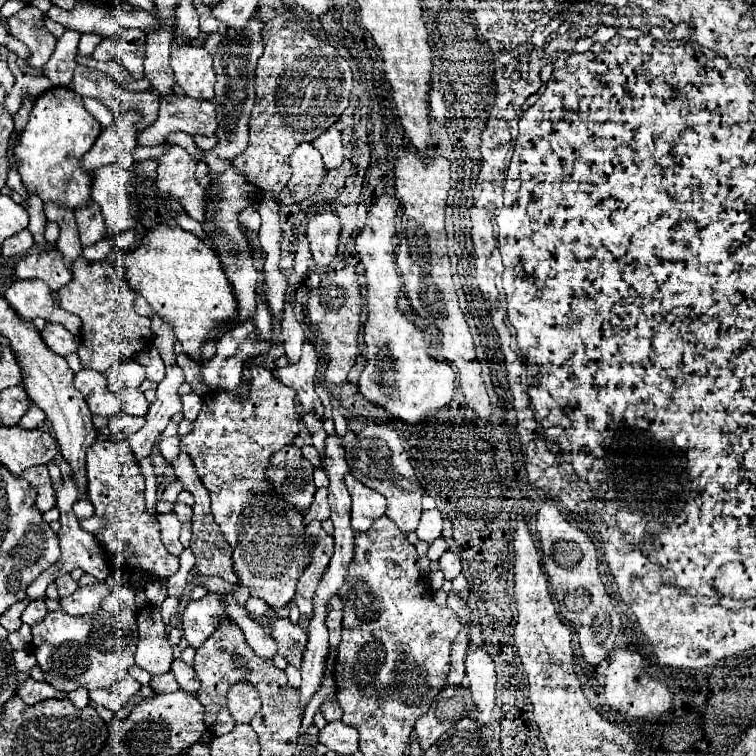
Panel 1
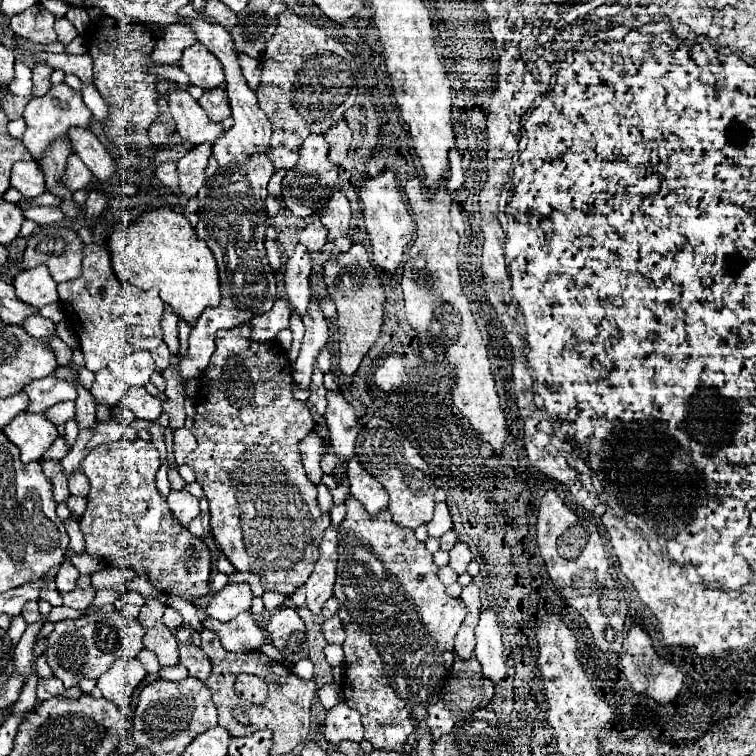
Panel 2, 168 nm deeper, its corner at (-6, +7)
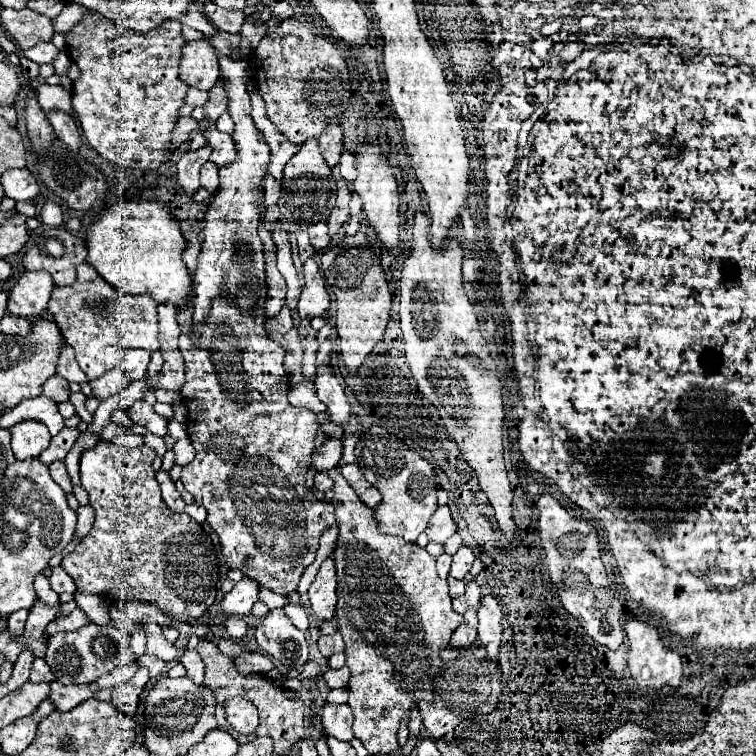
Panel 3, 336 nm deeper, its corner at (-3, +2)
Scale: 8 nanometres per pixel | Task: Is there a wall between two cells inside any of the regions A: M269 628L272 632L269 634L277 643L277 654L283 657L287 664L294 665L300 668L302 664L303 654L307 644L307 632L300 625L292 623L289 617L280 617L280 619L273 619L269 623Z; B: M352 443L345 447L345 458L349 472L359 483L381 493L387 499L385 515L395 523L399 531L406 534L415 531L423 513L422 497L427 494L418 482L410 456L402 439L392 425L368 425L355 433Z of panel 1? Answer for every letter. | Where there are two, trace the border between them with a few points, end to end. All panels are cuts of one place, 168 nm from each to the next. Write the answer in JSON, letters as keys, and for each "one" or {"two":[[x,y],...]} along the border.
{"A":"one","B":"one"}

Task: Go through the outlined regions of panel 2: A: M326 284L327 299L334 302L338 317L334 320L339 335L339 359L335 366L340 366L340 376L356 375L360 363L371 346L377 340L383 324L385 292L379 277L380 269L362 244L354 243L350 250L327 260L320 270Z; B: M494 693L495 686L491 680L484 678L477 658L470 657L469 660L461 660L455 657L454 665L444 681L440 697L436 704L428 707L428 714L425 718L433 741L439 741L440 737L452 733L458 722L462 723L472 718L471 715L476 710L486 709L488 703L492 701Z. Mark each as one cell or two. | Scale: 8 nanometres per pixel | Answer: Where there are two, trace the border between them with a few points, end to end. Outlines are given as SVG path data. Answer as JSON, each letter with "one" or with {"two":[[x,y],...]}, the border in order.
{"A":"one","B":"one"}

